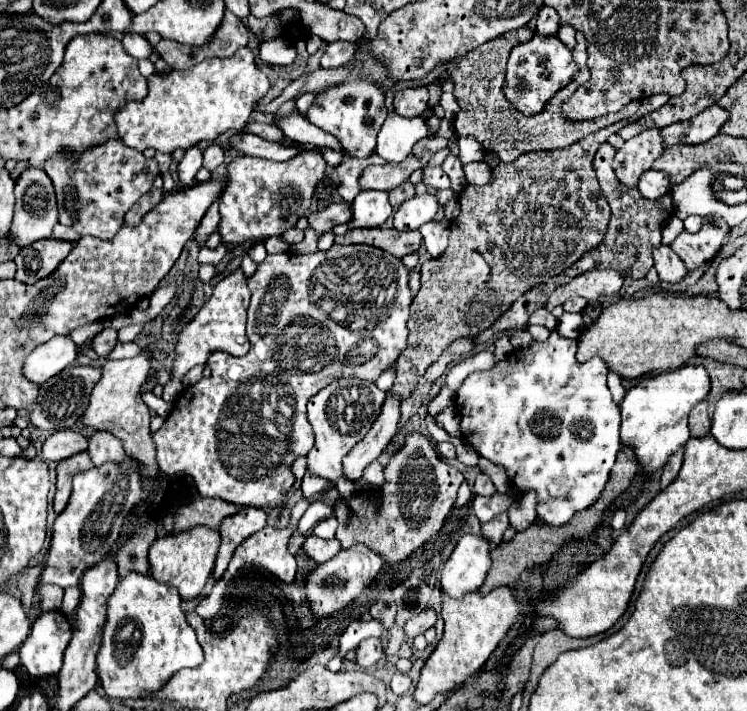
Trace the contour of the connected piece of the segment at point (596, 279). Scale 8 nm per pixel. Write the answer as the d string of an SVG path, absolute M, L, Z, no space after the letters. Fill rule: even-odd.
M593 271L593 273L583 273L581 277L575 277L571 283L557 287L547 303L545 309L553 309L557 305L563 305L571 297L585 297L587 301L597 301L605 295L615 295L623 285L623 277L613 271Z

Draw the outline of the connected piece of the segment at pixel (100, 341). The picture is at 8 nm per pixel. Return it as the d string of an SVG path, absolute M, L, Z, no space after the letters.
M103 329L99 335L93 337L91 341L91 349L99 355L99 357L107 357L113 347L117 345L117 331L115 329Z

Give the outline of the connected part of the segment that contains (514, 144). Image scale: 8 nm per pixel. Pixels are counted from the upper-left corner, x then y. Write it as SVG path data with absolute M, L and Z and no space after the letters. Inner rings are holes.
M521 27L517 31L509 31L493 41L487 41L485 45L481 45L481 49L475 49L473 53L465 55L461 61L455 61L455 63L449 63L445 65L453 83L455 83L455 99L459 103L459 113L455 117L455 131L457 135L463 135L463 137L475 137L485 151L493 151L499 155L501 161L505 163L511 163L515 161L519 155L523 153L529 153L529 151L541 151L541 149L561 149L561 147L567 147L567 119L561 115L561 105L567 101L567 89L577 89L581 87L583 83L587 83L591 77L589 77L589 69L587 69L587 45L585 45L585 37L581 33L577 33L577 45L573 49L573 55L577 55L577 63L581 67L579 75L565 87L561 89L559 93L555 93L553 97L553 103L549 101L549 105L545 107L545 113L539 113L537 117L525 117L523 113L517 113L517 109L513 109L513 105L509 105L509 101L505 101L505 95L501 93L503 89L503 79L505 79L505 65L507 65L507 57L509 57L509 51L521 43L521 39L529 39L529 29L527 27Z

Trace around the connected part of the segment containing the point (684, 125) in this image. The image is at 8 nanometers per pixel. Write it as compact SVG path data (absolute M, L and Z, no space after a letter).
M713 105L689 121L673 123L673 125L661 129L661 135L665 137L667 147L679 145L679 143L697 145L697 143L705 143L705 141L713 139L727 121L729 121L729 113L723 107Z

